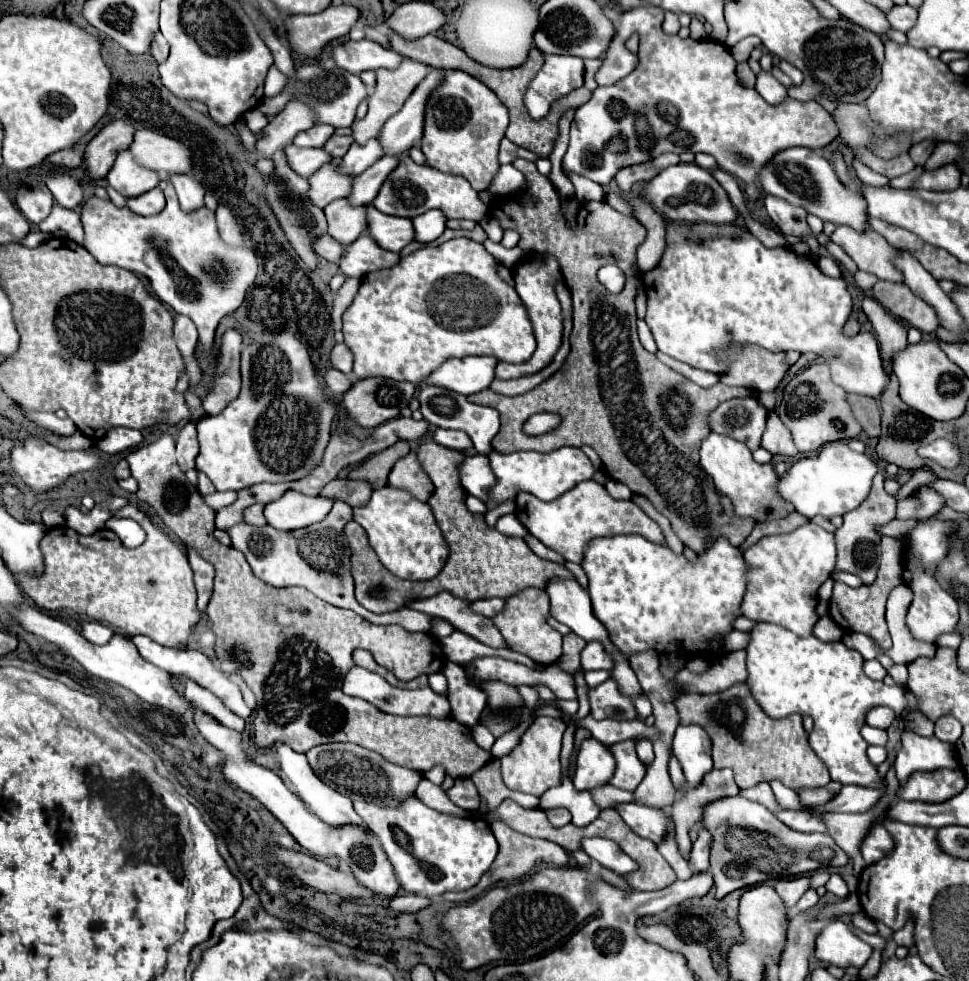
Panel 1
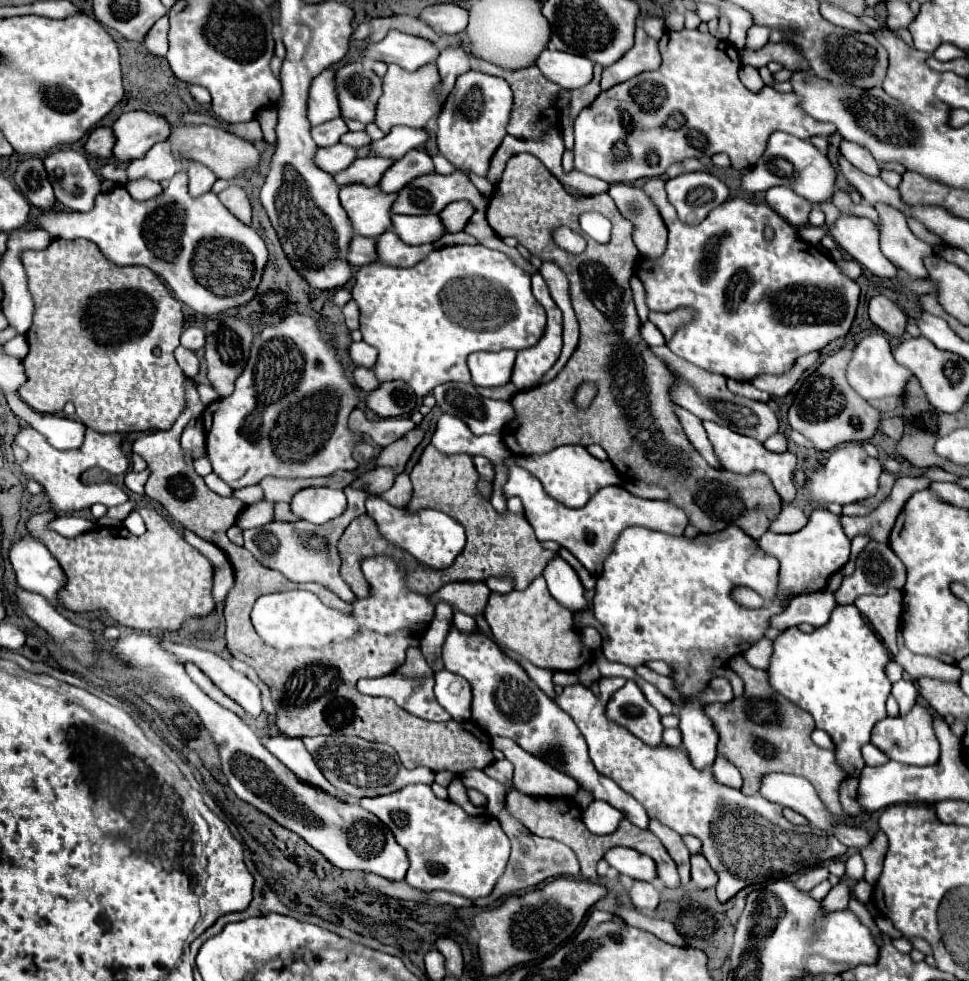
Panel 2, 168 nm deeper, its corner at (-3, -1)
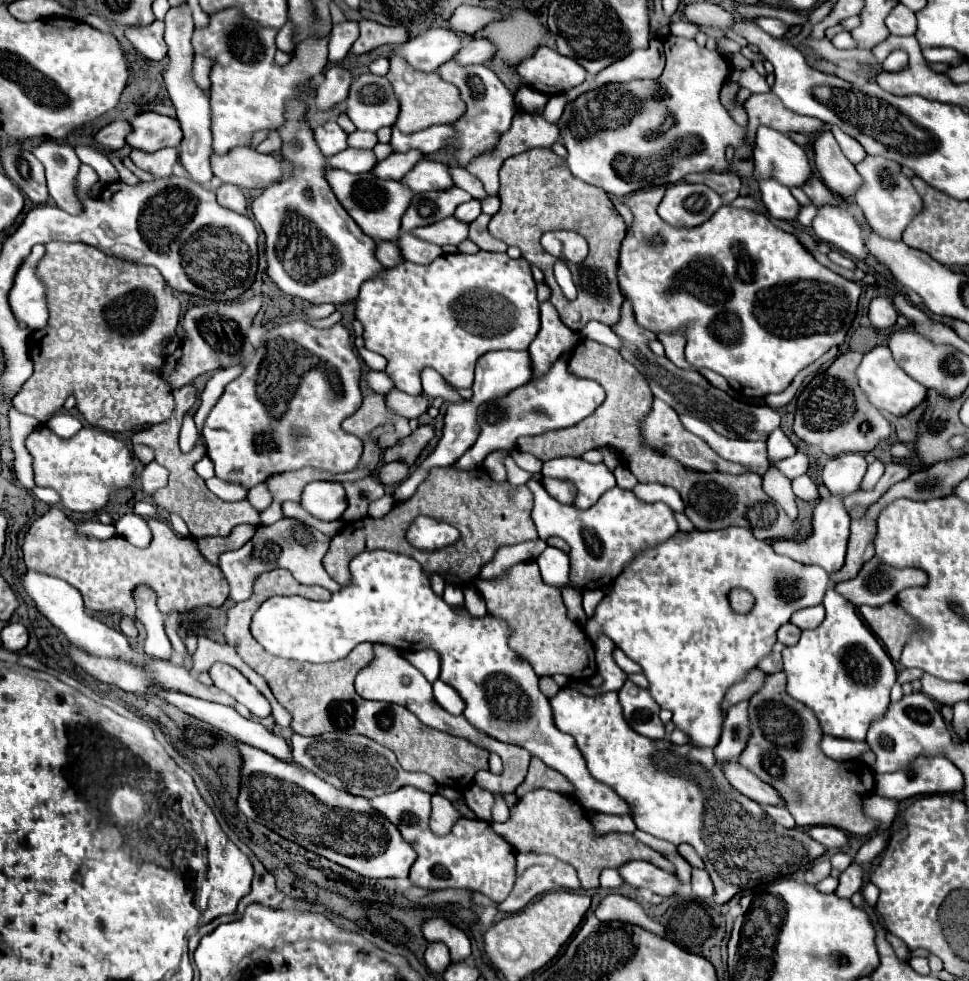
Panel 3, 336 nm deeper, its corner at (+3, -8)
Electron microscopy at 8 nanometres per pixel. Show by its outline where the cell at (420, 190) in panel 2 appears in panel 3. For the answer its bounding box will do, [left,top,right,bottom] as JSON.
[401,186,471,232]

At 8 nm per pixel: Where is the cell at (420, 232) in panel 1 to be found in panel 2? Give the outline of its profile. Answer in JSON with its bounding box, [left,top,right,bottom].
[439,201,475,233]

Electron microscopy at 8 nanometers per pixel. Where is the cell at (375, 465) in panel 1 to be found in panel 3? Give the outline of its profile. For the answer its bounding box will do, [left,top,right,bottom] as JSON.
[383,426,433,466]

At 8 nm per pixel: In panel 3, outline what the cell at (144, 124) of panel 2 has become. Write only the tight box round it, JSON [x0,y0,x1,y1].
[127,112,183,152]

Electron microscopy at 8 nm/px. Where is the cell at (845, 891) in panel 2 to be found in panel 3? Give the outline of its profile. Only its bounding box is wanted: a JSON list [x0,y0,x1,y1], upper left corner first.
[835,864,863,898]

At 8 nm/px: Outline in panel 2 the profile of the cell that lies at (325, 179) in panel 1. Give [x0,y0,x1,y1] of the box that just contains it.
[335,157,395,187]

